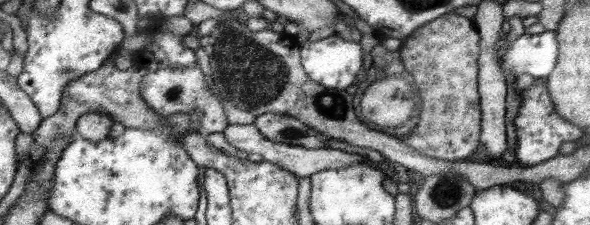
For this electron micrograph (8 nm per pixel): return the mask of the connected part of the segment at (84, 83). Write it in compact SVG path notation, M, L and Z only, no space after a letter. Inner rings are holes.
M142 32L136 36L126 37L123 35L117 52L113 56L109 56L98 70L85 74L66 86L62 95L61 108L57 110L56 114L42 119L38 128L31 134L35 140L35 150L50 148L57 138L63 138L63 136L72 139L73 133L76 131L78 117L90 112L110 114L115 122L123 124L126 128L137 130L161 128L165 122L165 116L155 113L147 105L145 98L142 98L141 84L147 73L146 68L135 64L132 68L119 70L116 59L117 56L126 53L138 52L153 39L152 35Z

